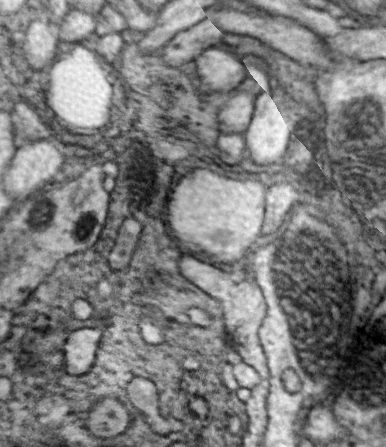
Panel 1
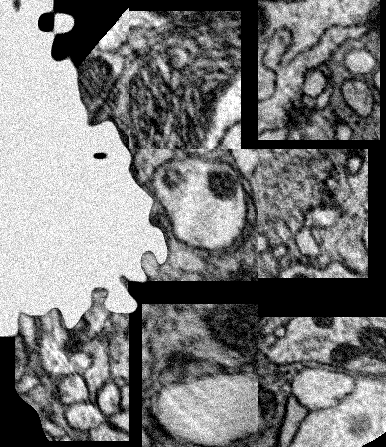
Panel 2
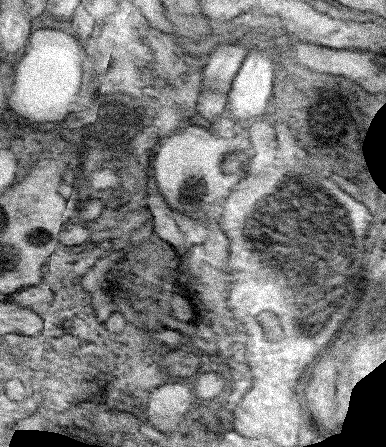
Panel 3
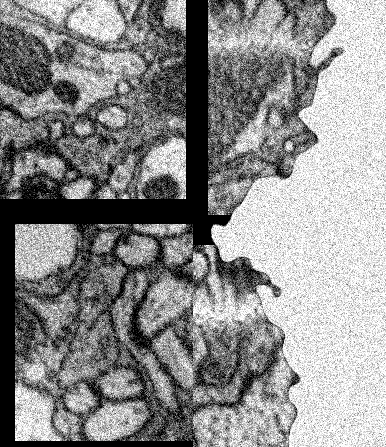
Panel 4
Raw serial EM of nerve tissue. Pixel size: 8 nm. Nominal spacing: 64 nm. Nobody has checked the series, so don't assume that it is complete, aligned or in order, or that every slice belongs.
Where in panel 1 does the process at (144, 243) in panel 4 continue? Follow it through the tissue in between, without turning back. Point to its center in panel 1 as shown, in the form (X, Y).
(111, 20)

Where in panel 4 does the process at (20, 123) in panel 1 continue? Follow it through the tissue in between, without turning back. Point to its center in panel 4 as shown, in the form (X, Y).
(129, 1)

